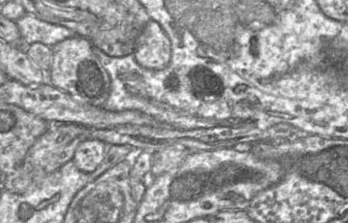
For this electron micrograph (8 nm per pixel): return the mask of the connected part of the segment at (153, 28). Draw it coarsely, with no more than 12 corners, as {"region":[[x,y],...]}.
{"region":[[150,20],[133,51],[136,62],[162,70],[170,62],[171,41]]}

